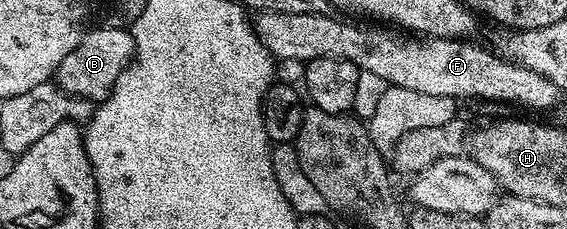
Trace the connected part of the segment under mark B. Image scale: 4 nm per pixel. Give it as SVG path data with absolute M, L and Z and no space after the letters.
M92 29L85 32L84 38L62 59L56 68L55 84L71 96L80 97L93 103L104 101L118 83L118 77L126 66L132 64L136 56L136 44L131 32L124 29Z

